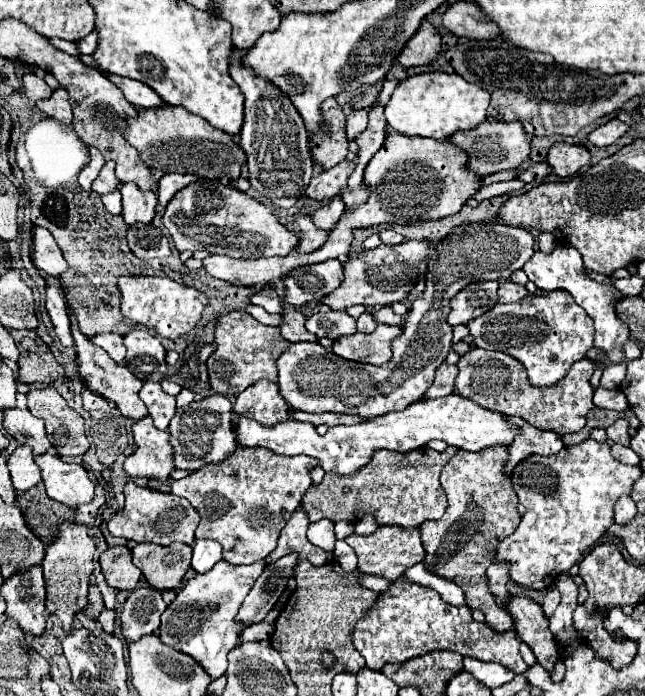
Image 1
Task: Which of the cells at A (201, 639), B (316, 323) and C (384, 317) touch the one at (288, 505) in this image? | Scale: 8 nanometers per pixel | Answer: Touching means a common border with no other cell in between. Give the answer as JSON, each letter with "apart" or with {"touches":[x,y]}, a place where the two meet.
{"A":{"touches":[243,563]},"B":"apart","C":"apart"}

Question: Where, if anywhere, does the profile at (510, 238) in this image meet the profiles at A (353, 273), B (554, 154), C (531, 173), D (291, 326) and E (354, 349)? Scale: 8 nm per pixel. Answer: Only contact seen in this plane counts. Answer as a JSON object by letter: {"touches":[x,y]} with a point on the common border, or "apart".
{"A":{"touches":[427,259]},"B":"apart","C":"apart","D":{"touches":[304,341]},"E":{"touches":[392,349]}}

